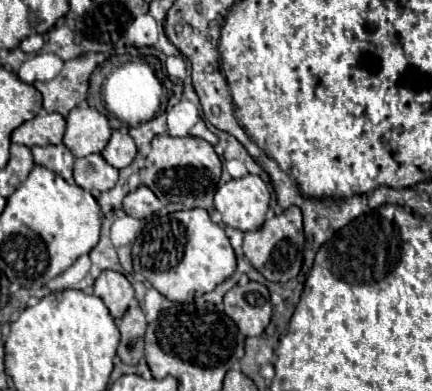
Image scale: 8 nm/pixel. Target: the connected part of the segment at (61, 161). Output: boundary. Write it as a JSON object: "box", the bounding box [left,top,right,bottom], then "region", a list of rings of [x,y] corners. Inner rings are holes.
{"box":[32,145,74,185],"region":[[[46,145],[46,147],[32,147],[32,155],[36,165],[42,165],[60,177],[64,177],[70,185],[72,179],[72,167],[74,167],[74,155],[66,149],[66,145]]]}

